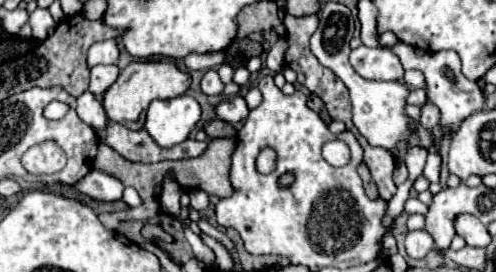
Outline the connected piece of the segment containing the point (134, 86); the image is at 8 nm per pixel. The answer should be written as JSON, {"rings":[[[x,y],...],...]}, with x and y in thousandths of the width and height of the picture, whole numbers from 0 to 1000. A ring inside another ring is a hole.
{"rings":[[[266,224],[242,261],[230,313],[210,342],[206,393],[222,445],[234,445],[234,452],[262,445],[262,452],[274,452],[278,474],[286,474],[298,386],[310,364],[351,364],[367,349],[383,320],[383,298],[387,298],[383,276],[367,268],[347,224],[298,224],[298,232]]]}

